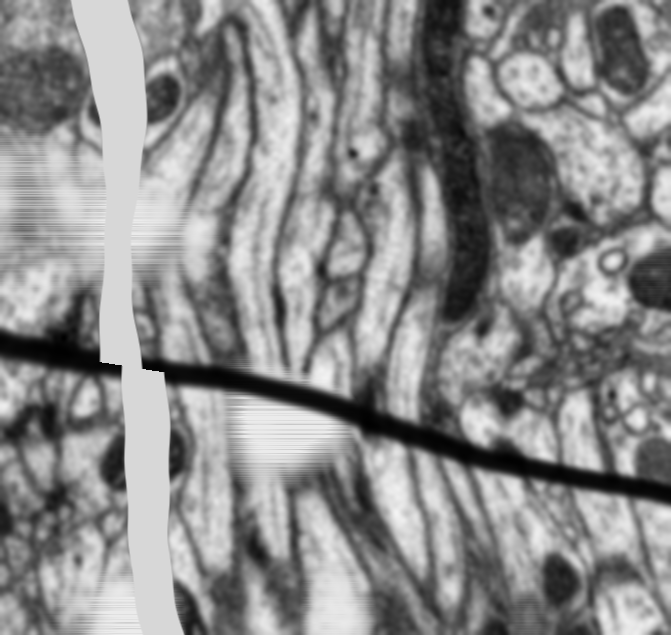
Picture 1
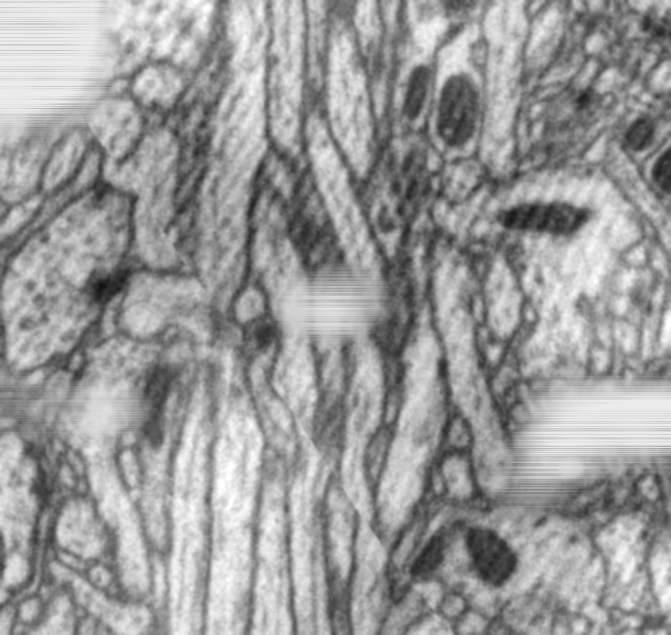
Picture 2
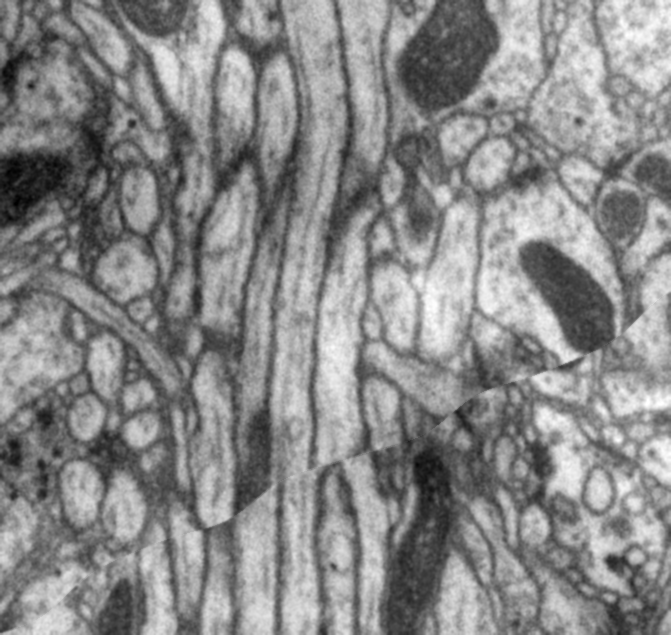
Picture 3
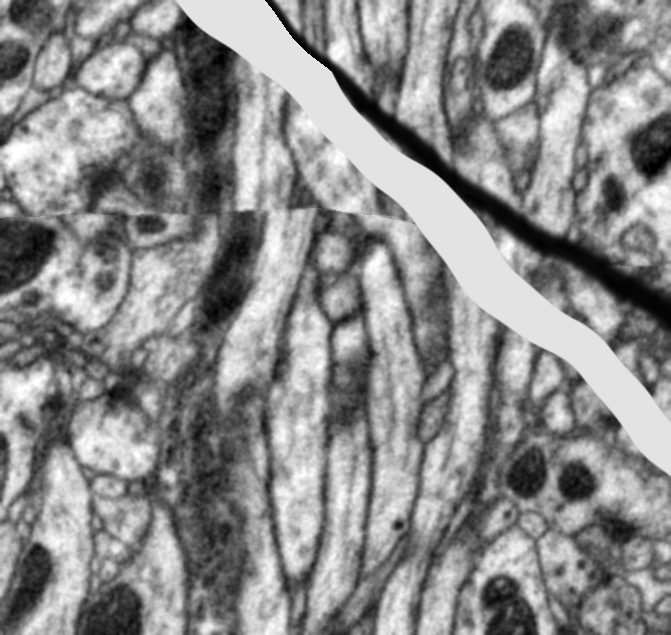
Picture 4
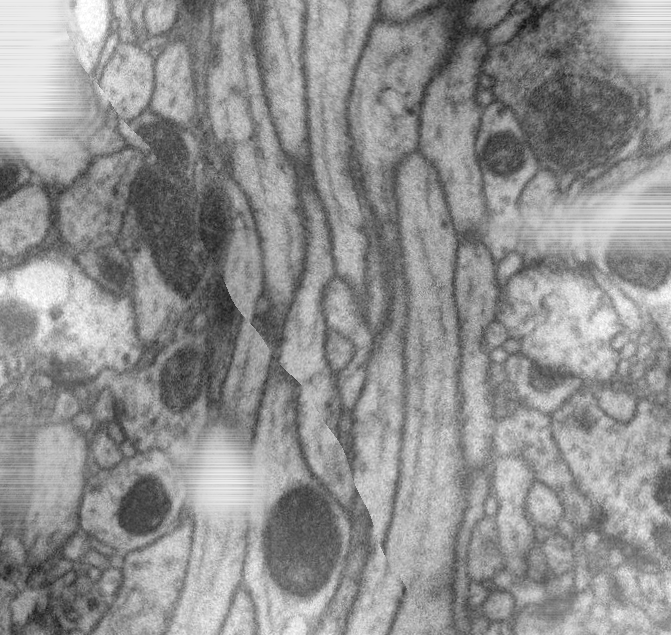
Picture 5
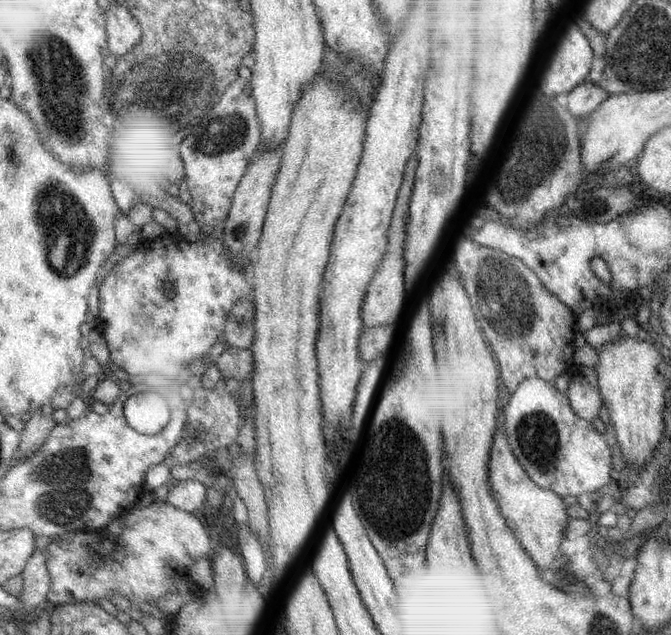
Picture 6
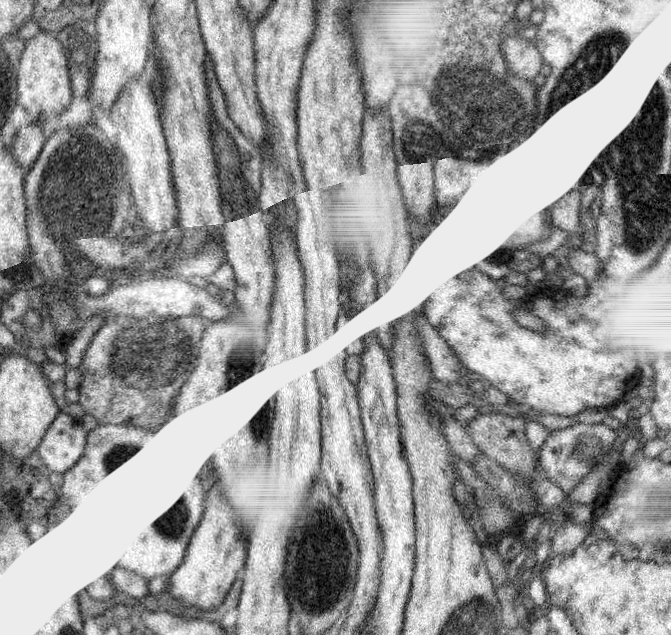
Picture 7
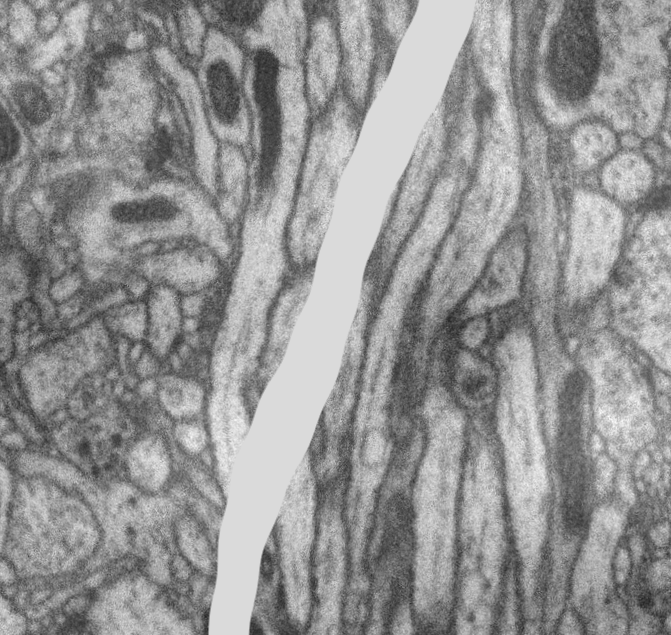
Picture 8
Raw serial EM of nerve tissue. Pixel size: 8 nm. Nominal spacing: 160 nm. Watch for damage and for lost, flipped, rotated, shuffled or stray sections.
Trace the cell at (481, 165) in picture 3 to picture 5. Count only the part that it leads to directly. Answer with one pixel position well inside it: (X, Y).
(126, 84)

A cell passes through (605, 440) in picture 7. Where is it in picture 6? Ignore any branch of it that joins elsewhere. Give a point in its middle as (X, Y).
(89, 470)

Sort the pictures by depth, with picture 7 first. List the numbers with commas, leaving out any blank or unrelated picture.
7, 6, 5, 1, 4, 2, 8, 3

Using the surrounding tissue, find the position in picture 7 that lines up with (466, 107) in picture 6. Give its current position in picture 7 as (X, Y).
(200, 122)

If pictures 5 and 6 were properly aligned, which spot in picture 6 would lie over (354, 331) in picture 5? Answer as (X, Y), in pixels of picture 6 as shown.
(370, 317)

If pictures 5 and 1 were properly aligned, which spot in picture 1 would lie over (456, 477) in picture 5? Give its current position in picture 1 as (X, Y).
(215, 396)

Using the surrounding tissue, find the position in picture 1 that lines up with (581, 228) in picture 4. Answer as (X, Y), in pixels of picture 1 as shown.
(39, 249)

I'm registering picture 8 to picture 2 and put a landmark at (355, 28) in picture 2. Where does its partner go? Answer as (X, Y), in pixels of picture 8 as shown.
(342, 26)

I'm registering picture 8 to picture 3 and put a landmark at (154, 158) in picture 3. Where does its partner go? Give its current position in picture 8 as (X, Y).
(233, 155)

